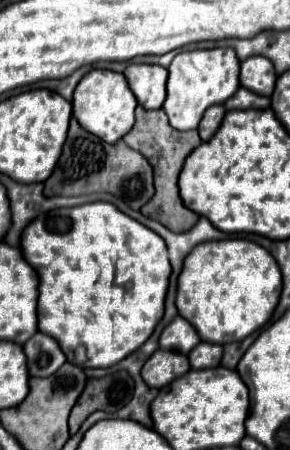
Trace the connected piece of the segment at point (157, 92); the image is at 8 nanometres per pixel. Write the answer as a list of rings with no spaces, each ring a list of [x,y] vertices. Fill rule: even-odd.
[[[129,64],[125,68],[125,78],[135,94],[137,102],[147,110],[161,108],[165,100],[165,82],[167,70],[163,66],[153,64]]]

